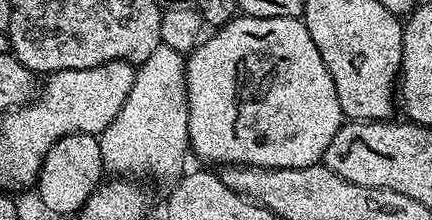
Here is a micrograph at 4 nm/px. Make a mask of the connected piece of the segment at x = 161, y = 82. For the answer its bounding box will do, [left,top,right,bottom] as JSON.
[98,43,191,182]

